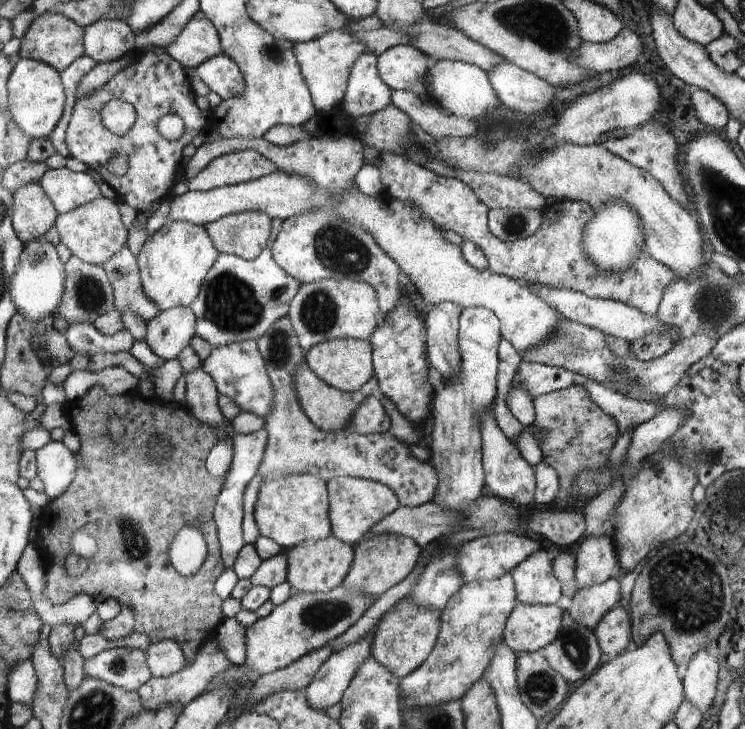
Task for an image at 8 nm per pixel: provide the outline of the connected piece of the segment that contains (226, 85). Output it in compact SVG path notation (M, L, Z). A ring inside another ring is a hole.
M217 55L194 69L185 69L189 78L200 78L221 98L235 99L245 94L247 83L238 63L229 55Z

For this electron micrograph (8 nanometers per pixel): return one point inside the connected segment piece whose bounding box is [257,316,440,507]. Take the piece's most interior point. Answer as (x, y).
(296, 445)

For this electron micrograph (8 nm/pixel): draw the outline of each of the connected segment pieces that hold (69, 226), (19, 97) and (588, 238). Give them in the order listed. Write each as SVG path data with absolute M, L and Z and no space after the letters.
M103 196L71 212L60 214L55 229L58 230L59 240L72 250L73 255L95 266L103 266L111 257L119 254L129 238L128 228L119 215L119 202Z
M21 59L8 82L10 111L17 124L32 138L49 137L63 118L68 96L60 72L46 62Z
M607 203L586 222L583 229L584 253L598 269L621 272L628 269L643 247L642 222L624 203Z

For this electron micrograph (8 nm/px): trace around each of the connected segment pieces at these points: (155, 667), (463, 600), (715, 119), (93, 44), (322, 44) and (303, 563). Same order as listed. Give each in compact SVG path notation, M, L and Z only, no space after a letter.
M174 640L151 643L145 650L145 658L153 677L168 677L186 666L183 649Z
M510 572L464 584L441 612L439 638L430 657L414 673L400 679L402 696L409 706L418 709L462 699L465 691L481 678L485 666L490 664L494 648L501 639L501 630L505 630L506 618L516 604L517 595Z
M697 89L690 94L690 102L699 124L703 123L715 130L725 126L729 112L726 106L712 94L703 89Z
M107 19L86 26L84 42L86 54L97 63L135 54L135 32L125 21Z
M334 30L324 34L321 38L306 43L295 43L294 51L303 76L310 86L317 112L329 114L342 107L353 65L362 54L368 51L368 48L355 34L344 30Z
M333 534L329 538L302 542L285 550L289 584L299 593L326 593L337 588L346 580L354 564L354 547Z

